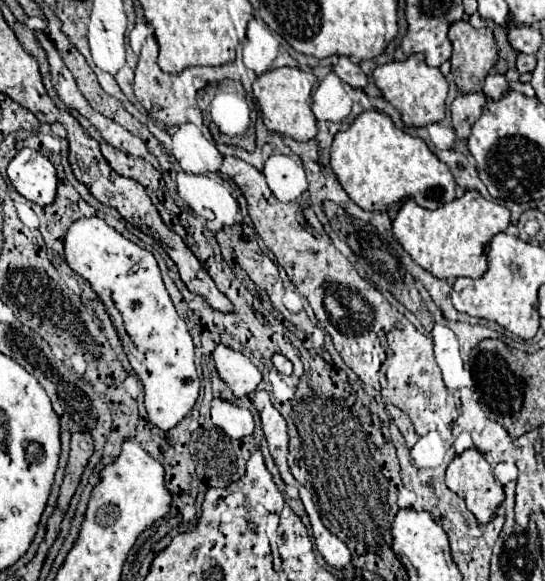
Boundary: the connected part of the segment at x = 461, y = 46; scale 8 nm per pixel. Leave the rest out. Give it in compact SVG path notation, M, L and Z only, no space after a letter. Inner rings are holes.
M458 21L458 23L450 25L448 39L452 41L450 63L452 63L452 79L454 79L456 87L462 93L474 93L474 91L482 89L486 75L490 73L492 65L498 61L498 49L496 49L496 41L494 41L494 35L492 35L492 27L474 29L466 21Z

